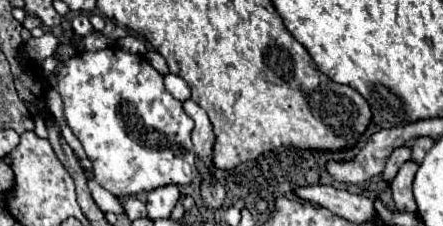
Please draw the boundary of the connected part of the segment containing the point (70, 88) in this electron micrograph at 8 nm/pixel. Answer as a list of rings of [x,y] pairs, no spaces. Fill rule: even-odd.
[[[105,48],[99,52],[77,52],[55,68],[57,92],[63,98],[63,116],[67,126],[81,142],[87,158],[93,164],[95,180],[113,196],[135,196],[167,184],[191,184],[197,176],[195,152],[191,142],[193,120],[185,114],[183,104],[175,100],[163,86],[163,76],[139,54],[123,52],[119,48]],[[149,132],[159,134],[155,146],[149,144]]]

